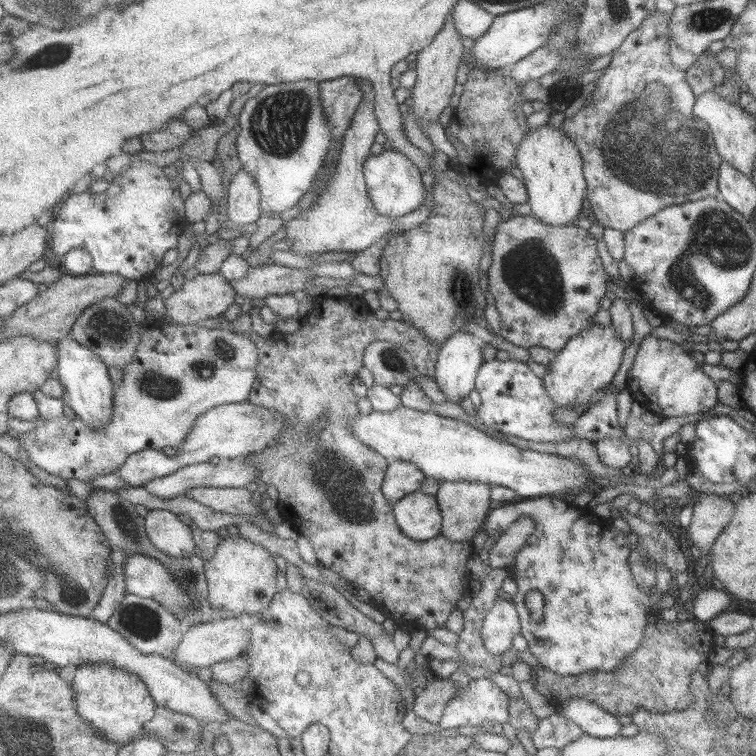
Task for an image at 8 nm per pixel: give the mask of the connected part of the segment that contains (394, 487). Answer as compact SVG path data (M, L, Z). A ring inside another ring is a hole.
M396 460L390 463L384 482L384 493L391 504L412 492L421 491L421 470L414 462Z

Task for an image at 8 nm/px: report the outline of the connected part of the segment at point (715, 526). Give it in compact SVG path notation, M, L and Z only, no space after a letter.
M712 493L696 497L692 504L692 518L684 532L689 535L692 546L699 548L700 560L707 562L710 546L733 516L735 499Z

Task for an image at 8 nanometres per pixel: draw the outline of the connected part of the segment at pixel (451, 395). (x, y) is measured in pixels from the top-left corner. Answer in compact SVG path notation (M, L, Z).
M467 331L450 334L440 344L433 377L445 401L458 404L458 400L467 398L484 361L482 348L475 345L473 335Z

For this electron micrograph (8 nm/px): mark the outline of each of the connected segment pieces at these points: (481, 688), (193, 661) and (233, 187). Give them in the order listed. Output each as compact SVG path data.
M486 678L473 680L470 686L460 693L455 692L446 702L438 729L478 727L485 721L503 725L509 720L508 697Z
M228 617L191 627L183 636L183 642L175 651L177 662L187 662L197 668L211 668L221 662L233 662L244 656L251 647L251 631L248 620L244 618L229 619Z
M242 169L230 182L228 188L227 218L236 226L249 226L263 214L262 194L255 177Z

